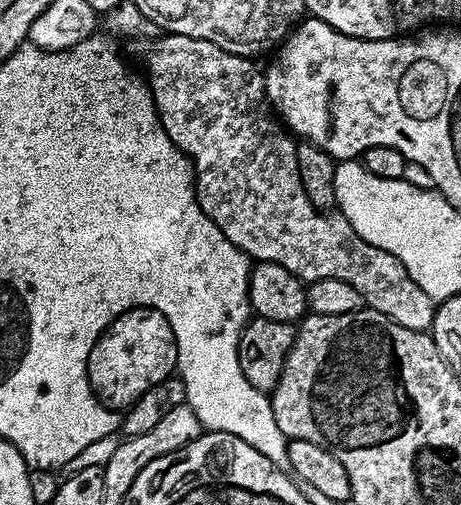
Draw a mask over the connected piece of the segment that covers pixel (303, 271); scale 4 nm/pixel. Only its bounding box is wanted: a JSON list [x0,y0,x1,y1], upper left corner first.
[145,33,436,331]

